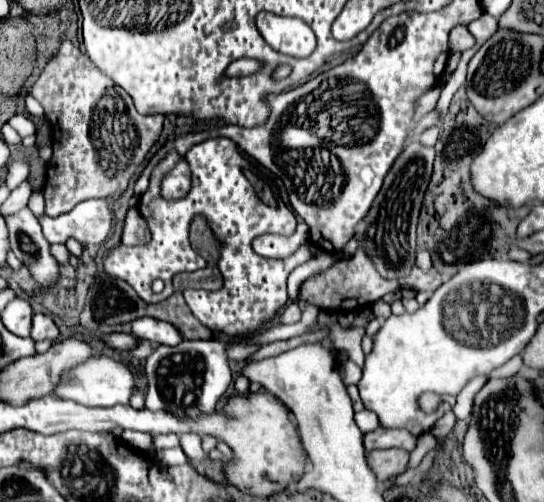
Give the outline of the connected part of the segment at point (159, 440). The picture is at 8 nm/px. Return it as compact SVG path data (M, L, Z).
M150 434L152 436L152 444L154 444L154 450L160 450L160 448L172 448L178 444L178 436L176 434Z

